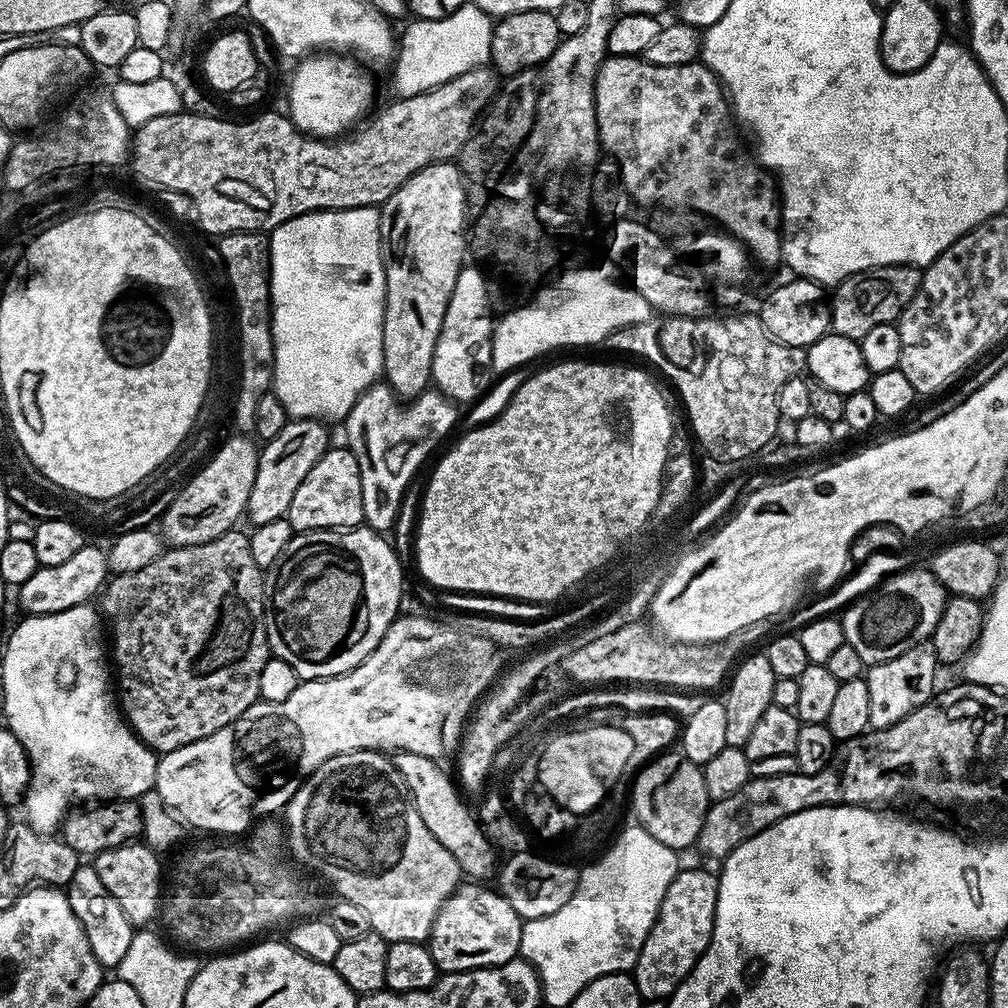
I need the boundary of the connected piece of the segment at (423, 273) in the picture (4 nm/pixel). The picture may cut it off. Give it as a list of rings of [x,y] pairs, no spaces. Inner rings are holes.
[[[455,163],[431,164],[406,183],[398,186],[394,194],[379,209],[380,243],[384,253],[384,325],[382,326],[383,379],[392,393],[407,402],[429,391],[432,384],[434,346],[438,342],[438,330],[442,330],[442,318],[446,318],[446,306],[450,294],[454,294],[454,282],[460,269],[465,267],[464,231],[469,231],[468,194],[464,173]]]

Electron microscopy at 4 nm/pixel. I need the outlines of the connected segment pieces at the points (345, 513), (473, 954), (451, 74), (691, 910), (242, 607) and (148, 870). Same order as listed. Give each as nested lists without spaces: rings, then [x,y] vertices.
[[[347,446],[329,447],[322,458],[314,462],[314,470],[302,478],[302,486],[298,486],[298,491],[294,493],[286,518],[293,533],[347,530],[364,524],[360,471],[354,454]]]
[[[480,882],[461,883],[449,894],[434,918],[432,935],[426,943],[441,973],[492,968],[517,959],[524,929],[520,915],[499,891],[492,889],[491,892],[483,887],[486,886]]]
[[[465,2],[454,14],[437,20],[411,21],[412,25],[398,36],[398,51],[394,57],[394,69],[400,76],[407,72],[424,72],[424,84],[435,86],[458,78],[468,70],[487,65],[491,61],[493,17],[483,12],[474,2]]]
[[[688,866],[681,867],[674,882],[670,882],[670,890],[666,890],[666,898],[662,898],[658,918],[654,926],[650,926],[650,934],[646,934],[646,942],[642,942],[634,969],[636,985],[645,1001],[667,1001],[676,987],[692,973],[706,946],[710,946],[716,925],[719,885],[715,871]]]
[[[240,531],[198,546],[169,547],[150,566],[113,575],[99,593],[98,608],[110,633],[118,707],[136,737],[157,754],[190,746],[222,730],[260,700],[258,678],[270,658],[264,625],[265,573],[250,554],[249,533]]]
[[[143,842],[123,844],[100,852],[94,858],[94,867],[102,886],[108,894],[122,906],[122,914],[134,926],[148,926],[152,919],[157,919],[162,908],[162,876],[160,880],[161,857]]]

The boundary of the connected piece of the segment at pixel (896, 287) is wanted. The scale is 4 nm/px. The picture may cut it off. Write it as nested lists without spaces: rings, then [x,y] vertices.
[[[891,264],[881,268],[871,268],[846,278],[841,284],[835,285],[833,292],[836,293],[831,293],[830,296],[831,331],[837,336],[858,342],[866,334],[870,334],[874,326],[896,324],[902,310],[906,310],[914,294],[918,294],[921,275],[921,269],[911,264]]]

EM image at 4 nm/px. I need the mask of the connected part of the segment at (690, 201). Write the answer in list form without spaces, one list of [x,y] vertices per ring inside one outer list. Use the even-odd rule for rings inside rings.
[[[609,55],[603,66],[598,70],[596,79],[596,121],[600,146],[605,153],[608,152],[617,168],[620,169],[620,181],[626,186],[629,197],[640,204],[661,204],[664,210],[687,210],[697,212],[706,217],[713,224],[724,229],[735,240],[739,240],[748,249],[751,259],[756,260],[764,268],[772,268],[782,260],[782,201],[778,181],[767,168],[763,167],[755,155],[740,141],[741,133],[732,114],[732,105],[728,99],[727,91],[720,79],[709,70],[703,62],[683,64],[682,66],[654,66],[640,56],[614,56]]]

